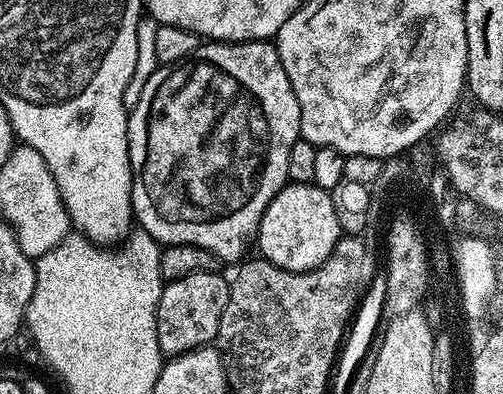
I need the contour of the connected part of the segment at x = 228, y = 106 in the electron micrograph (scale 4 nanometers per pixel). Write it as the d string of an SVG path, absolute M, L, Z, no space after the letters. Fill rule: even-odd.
M246 40L244 42L205 42L201 47L195 49L187 58L183 58L174 64L163 64L154 67L154 72L150 74L149 81L141 88L141 93L137 96L137 105L132 105L129 112L129 165L133 171L133 215L136 223L139 225L140 231L151 234L151 238L158 244L164 246L166 244L194 244L203 250L207 250L211 254L215 254L223 262L229 260L240 261L246 255L249 244L254 243L257 235L257 227L263 218L263 214L267 210L267 206L275 198L275 194L279 194L279 190L290 183L287 174L287 154L291 154L291 146L295 141L301 139L301 111L299 110L299 98L295 98L295 90L291 90L291 82L287 78L287 70L283 70L283 62L279 62L279 54L276 47L272 43L263 40Z

